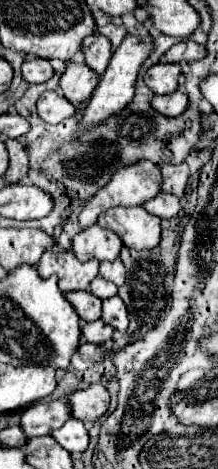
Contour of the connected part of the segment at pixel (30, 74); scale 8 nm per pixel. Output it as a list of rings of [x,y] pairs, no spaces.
[[[29,57],[21,65],[21,75],[27,83],[45,83],[47,79],[51,79],[55,75],[55,69],[51,67],[51,63],[47,59]]]

